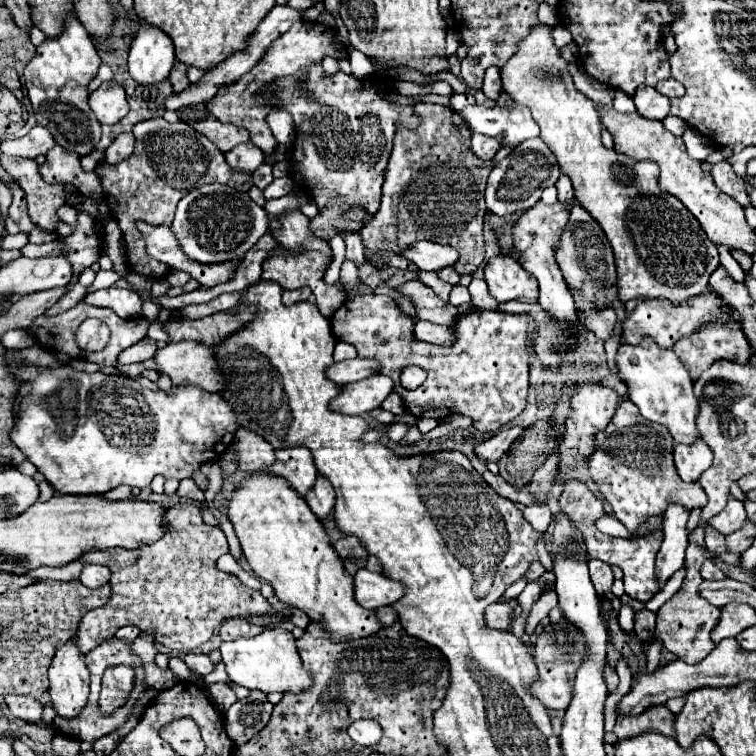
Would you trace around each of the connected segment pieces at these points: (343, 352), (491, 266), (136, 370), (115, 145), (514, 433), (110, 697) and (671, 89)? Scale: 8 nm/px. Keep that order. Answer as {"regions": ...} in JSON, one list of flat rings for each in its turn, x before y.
{"regions":[[[337,343,335,345,335,361,343,361,343,359,349,359,349,357,357,357,357,351,353,345,349,343]],[[497,255,485,265,485,281,489,293,499,301,511,299,537,299,537,279,529,275,515,259]],[[153,358,141,363,123,365,118,369,124,376,130,377,132,379,137,379,141,377,142,370,149,367,154,367,154,370,158,370,157,364]],[[121,133,105,151,105,161,109,165,115,165,115,163,121,163,123,159,131,157,133,155,133,145,135,145,135,137,133,133]],[[509,427,509,429,501,429,499,433,495,433,491,439,479,443,475,447,475,453,485,459,485,461,499,461,503,457,503,453,511,447,511,443,525,431,525,427]],[[113,667,107,669,103,675,103,689,101,689,101,697,99,697,99,707,103,713,111,713,115,707,121,707,131,689,133,689,133,669,131,667]],[[675,79,659,81,659,83,655,85,655,89,657,89,659,93,667,95,669,99,675,99,675,97,683,97,683,95,685,95,685,87,683,87,679,81,675,81]]]}

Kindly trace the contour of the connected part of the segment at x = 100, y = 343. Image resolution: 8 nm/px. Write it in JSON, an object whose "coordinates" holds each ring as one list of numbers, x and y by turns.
{"coordinates":[[85,319,83,325,77,329,77,345,81,345,81,349,101,351,107,345,107,339,109,329,97,319]]}

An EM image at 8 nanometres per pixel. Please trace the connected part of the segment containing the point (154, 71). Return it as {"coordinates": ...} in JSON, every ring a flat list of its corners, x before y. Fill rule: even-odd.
{"coordinates":[[147,23,137,31,129,51,129,75,137,83,161,83,175,65,175,49,169,35]]}

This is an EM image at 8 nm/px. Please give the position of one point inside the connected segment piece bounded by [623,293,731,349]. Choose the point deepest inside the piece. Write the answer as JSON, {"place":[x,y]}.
{"place":[666,323]}

